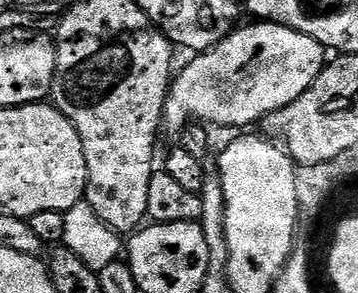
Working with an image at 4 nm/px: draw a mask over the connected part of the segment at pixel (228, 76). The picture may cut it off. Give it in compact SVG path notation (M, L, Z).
M256 21L251 25L255 26L240 25L231 31L229 37L218 42L212 50L196 53L192 57L195 59L180 74L178 71L174 75L163 109L164 131L168 130L175 136L182 135L190 122L206 124L211 128L214 126L251 128L254 127L251 126L254 122L255 125L262 123L267 114L293 104L293 100L297 100L297 96L301 96L301 92L305 92L309 84L317 80L325 65L325 51L322 44L293 28L278 26L276 22Z

